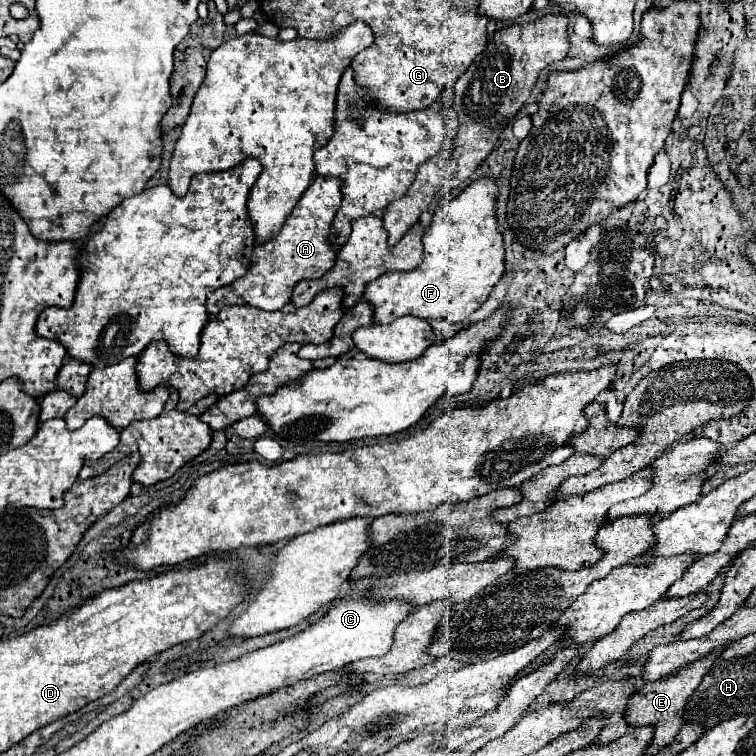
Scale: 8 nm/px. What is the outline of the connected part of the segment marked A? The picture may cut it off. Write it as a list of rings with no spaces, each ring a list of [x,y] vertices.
[[[315,178],[305,190],[279,236],[265,244],[255,244],[249,272],[225,288],[217,288],[207,298],[207,312],[215,316],[223,306],[253,306],[261,310],[281,310],[289,300],[293,286],[307,278],[321,278],[335,264],[335,250],[329,242],[329,228],[335,210],[341,204],[341,180]]]

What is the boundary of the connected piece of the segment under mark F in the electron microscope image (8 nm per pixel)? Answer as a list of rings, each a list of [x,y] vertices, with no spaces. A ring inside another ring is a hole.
[[[475,180],[467,186],[459,196],[437,208],[429,232],[423,234],[423,260],[411,272],[387,272],[377,280],[365,286],[363,298],[373,306],[373,320],[377,324],[391,324],[401,316],[417,316],[423,320],[437,318],[451,323],[463,322],[469,314],[479,310],[483,302],[489,298],[495,284],[501,280],[505,272],[505,250],[503,250],[503,234],[497,230],[495,220],[495,196],[497,184],[493,180]]]

